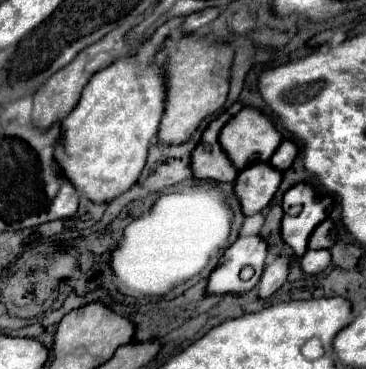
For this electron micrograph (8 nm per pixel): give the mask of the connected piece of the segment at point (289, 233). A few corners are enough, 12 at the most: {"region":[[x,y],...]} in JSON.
{"region":[[298,183],[282,199],[282,239],[302,257],[332,199]]}

